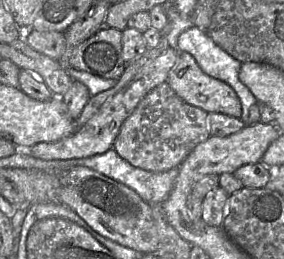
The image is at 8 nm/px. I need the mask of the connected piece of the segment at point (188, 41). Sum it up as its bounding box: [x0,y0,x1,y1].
[177,26,256,121]

